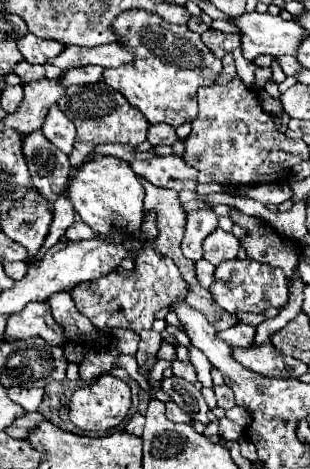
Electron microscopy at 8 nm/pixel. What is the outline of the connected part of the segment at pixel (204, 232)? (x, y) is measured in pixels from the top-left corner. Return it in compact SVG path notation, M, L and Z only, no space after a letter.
M205 204L201 210L189 212L187 224L185 224L185 236L181 242L183 254L193 262L201 260L203 258L201 244L215 228L219 228L219 216L213 212L211 204Z

